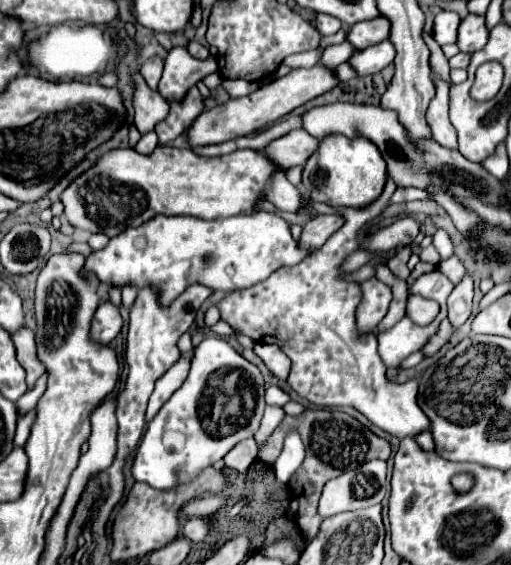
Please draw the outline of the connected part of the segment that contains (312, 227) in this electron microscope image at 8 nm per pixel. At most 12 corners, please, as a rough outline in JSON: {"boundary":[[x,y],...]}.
{"boundary":[[320,215],[302,227],[298,247],[318,249],[342,225],[338,215]]}

